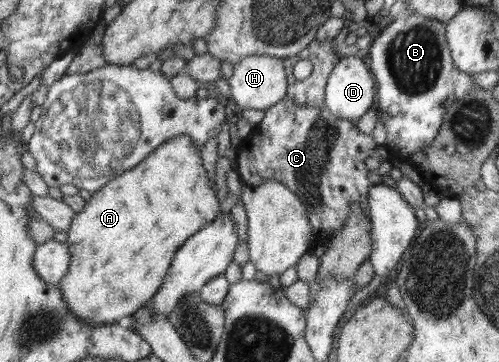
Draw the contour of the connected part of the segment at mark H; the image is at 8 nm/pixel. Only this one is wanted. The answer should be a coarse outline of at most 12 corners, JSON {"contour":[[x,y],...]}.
{"contour":[[242,58],[228,80],[243,110],[265,110],[287,94],[284,61]]}

